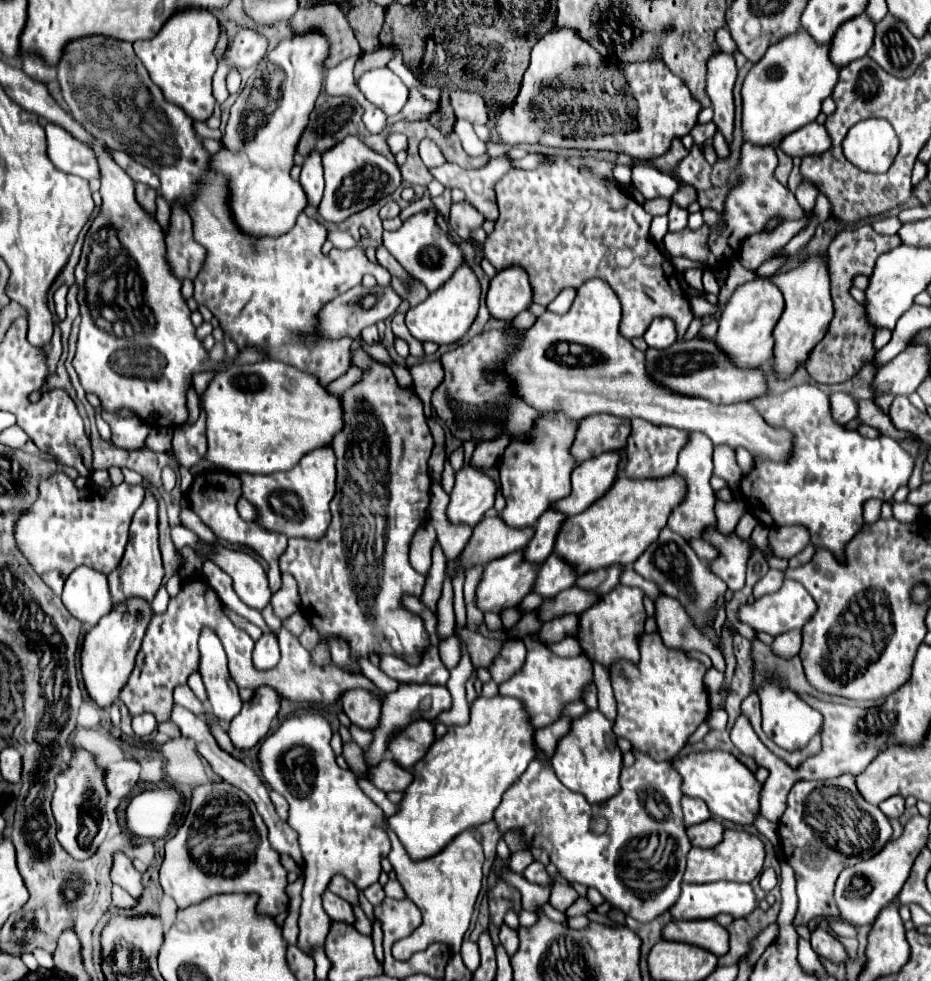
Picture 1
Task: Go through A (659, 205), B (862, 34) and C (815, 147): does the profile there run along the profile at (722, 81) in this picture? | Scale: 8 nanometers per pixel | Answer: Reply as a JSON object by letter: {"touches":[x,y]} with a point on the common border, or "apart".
{"A":"apart","B":"apart","C":"apart"}

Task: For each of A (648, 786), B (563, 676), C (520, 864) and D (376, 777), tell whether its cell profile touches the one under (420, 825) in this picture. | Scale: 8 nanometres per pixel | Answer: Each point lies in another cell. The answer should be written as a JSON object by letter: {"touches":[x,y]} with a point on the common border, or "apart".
{"A":{"touches":[515,781]},"B":{"touches":[523,708]},"C":"apart","D":{"touches":[410,782]}}

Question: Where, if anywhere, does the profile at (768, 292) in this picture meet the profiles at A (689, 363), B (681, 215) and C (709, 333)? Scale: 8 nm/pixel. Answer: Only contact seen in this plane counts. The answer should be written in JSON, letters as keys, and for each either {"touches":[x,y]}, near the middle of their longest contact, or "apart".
{"A":{"touches":[730,360]},"B":"apart","C":{"touches":[717,329]}}

